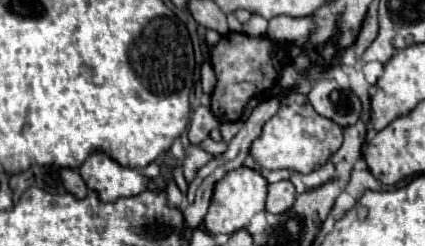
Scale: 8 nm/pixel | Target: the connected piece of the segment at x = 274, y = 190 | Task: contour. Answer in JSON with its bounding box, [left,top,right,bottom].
[266,181,296,213]

